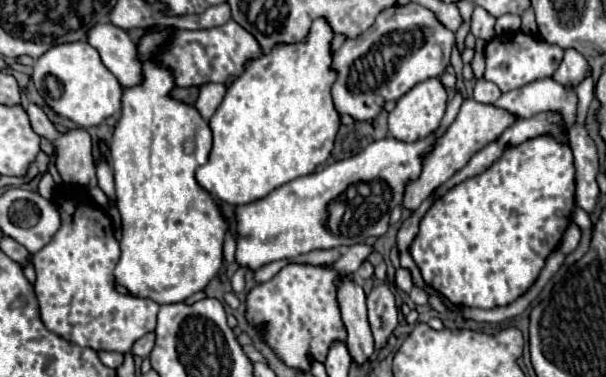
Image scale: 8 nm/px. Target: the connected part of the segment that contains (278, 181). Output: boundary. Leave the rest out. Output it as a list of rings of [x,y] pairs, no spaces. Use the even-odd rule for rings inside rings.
[[[316,18],[304,42],[276,44],[268,54],[260,54],[244,64],[244,70],[226,90],[226,96],[214,116],[210,128],[214,146],[204,166],[196,170],[198,184],[208,190],[216,200],[240,206],[264,198],[274,188],[316,170],[332,152],[336,132],[340,128],[340,114],[334,108],[332,84],[338,74],[332,68],[332,38],[334,30],[326,18]]]

